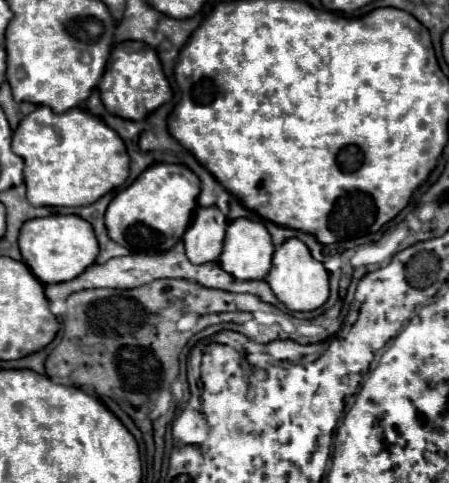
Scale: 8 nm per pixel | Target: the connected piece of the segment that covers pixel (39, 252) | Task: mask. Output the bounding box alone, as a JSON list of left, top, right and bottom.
[18,215,98,283]

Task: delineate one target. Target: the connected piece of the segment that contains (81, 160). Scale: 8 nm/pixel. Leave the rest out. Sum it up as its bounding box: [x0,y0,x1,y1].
[12,105,130,207]

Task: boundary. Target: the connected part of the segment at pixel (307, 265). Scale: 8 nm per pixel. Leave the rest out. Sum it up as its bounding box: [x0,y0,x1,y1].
[266,237,330,311]

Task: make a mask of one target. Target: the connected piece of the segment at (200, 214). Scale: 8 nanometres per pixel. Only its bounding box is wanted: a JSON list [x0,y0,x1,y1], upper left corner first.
[184,207,228,265]

